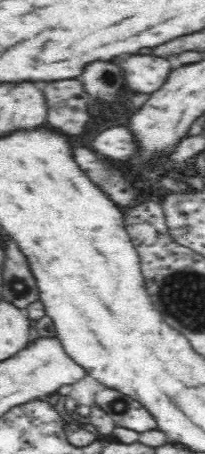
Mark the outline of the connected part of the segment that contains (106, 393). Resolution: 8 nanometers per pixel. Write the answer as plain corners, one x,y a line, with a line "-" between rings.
107,388
95,394
94,401
111,416
116,427
133,429
137,433
157,429
157,423
151,417
151,413
129,395

